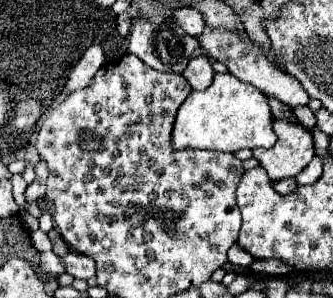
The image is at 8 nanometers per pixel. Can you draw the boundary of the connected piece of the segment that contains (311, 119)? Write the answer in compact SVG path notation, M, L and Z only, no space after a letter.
M307 105L295 107L295 109L293 109L293 113L295 113L295 117L299 119L299 123L301 123L301 125L305 125L305 127L313 127L313 125L315 125L315 113L313 113Z

